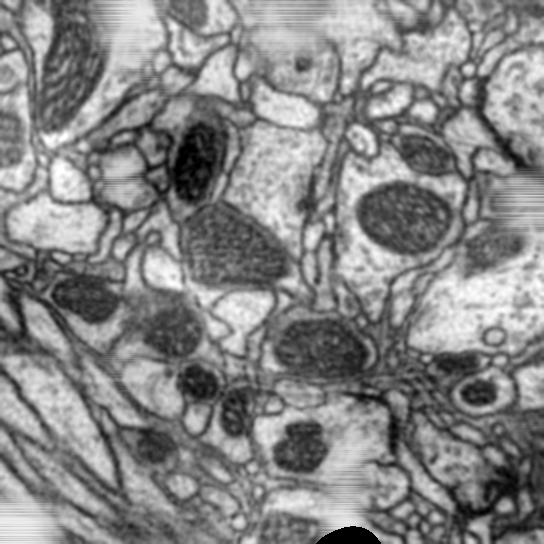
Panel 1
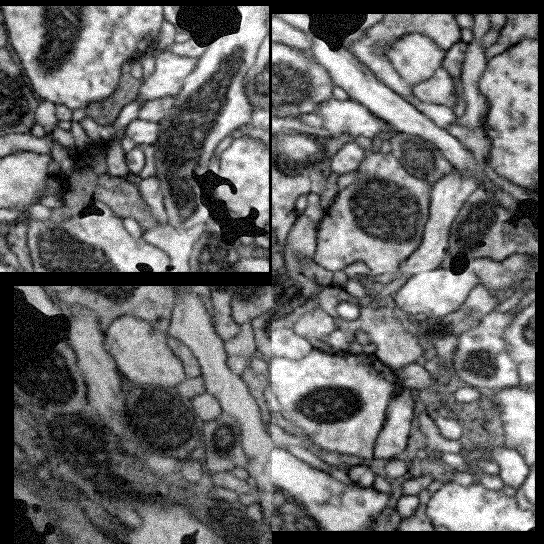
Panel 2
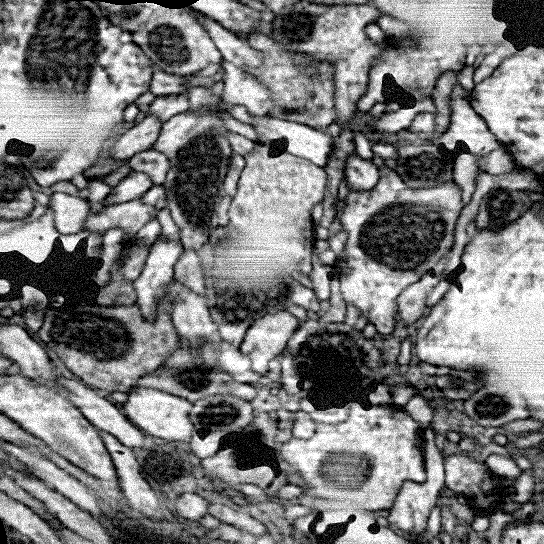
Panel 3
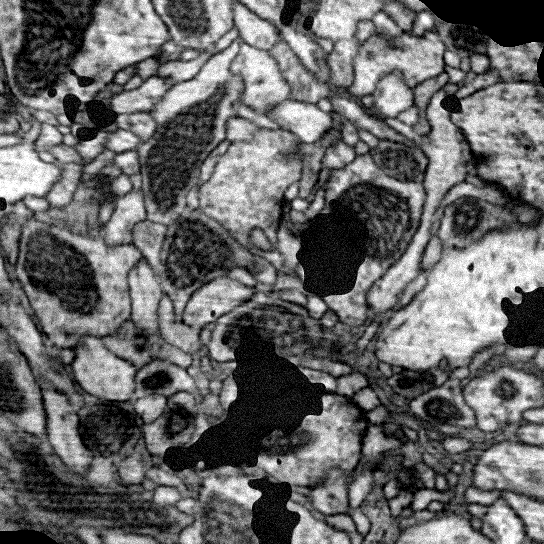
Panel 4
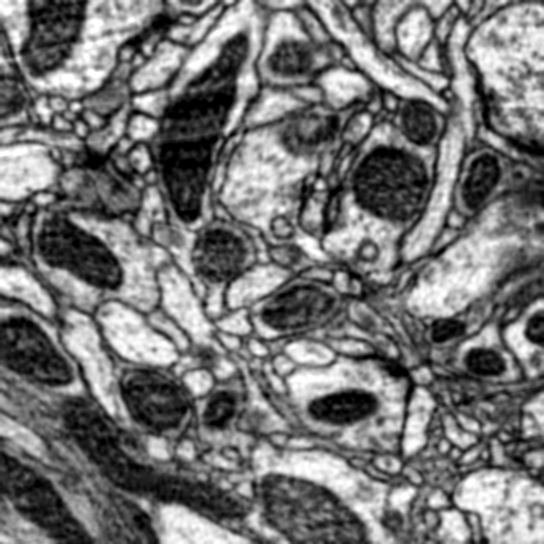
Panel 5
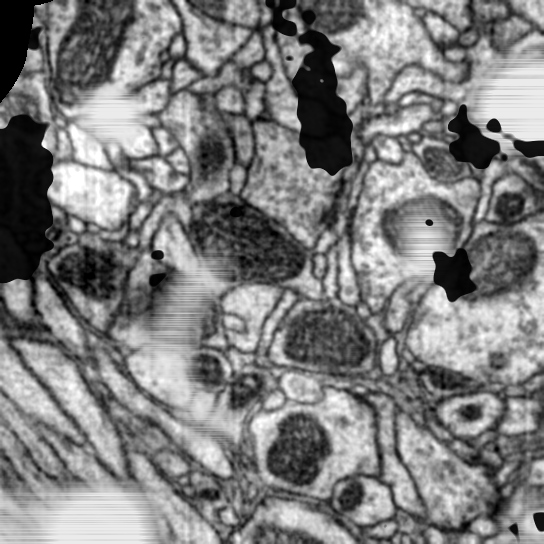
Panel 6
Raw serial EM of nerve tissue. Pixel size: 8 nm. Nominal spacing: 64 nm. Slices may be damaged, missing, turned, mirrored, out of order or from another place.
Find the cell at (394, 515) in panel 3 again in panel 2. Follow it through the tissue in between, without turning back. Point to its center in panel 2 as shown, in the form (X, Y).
(362, 476)

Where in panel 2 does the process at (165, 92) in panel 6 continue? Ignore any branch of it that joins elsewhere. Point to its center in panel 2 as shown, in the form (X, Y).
(171, 69)

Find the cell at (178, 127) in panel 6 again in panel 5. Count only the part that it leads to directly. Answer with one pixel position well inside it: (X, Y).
(211, 99)

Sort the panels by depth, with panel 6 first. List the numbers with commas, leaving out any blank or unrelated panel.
6, 1, 3, 4, 5, 2

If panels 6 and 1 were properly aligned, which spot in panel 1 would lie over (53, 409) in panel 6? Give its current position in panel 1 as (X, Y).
(54, 442)

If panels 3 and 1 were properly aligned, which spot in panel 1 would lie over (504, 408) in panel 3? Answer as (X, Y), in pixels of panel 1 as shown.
(498, 393)

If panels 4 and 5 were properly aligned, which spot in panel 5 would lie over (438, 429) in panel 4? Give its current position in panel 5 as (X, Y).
(478, 383)

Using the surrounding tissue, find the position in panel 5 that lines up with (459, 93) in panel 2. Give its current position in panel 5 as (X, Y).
(454, 60)

